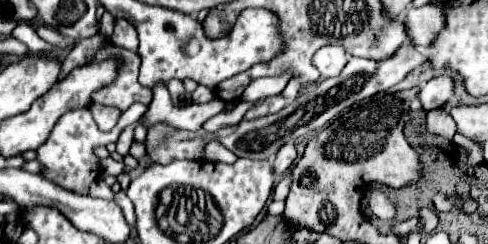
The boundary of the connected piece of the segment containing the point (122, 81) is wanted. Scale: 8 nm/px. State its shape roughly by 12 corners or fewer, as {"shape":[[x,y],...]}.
{"shape":[[108,42],[94,56],[120,60],[110,86],[92,102],[120,112],[130,104],[148,106],[152,90],[138,82],[139,54]]}

